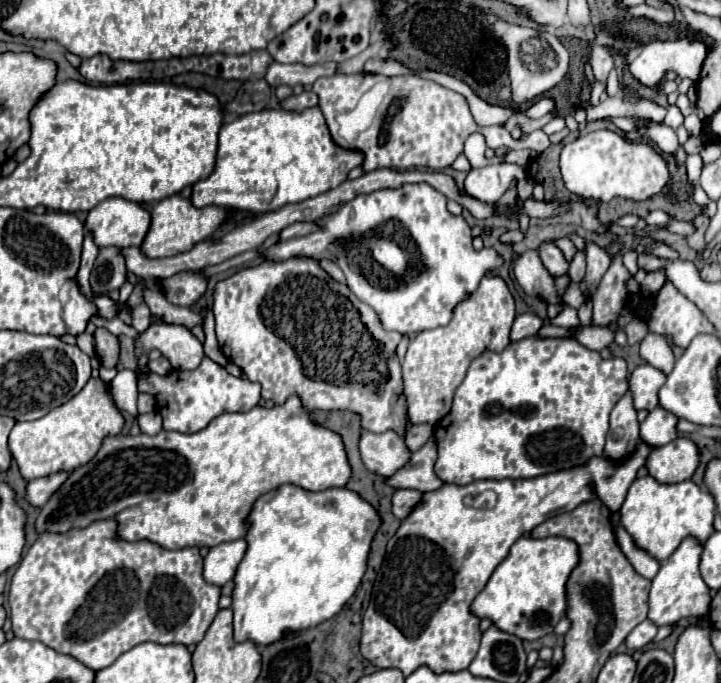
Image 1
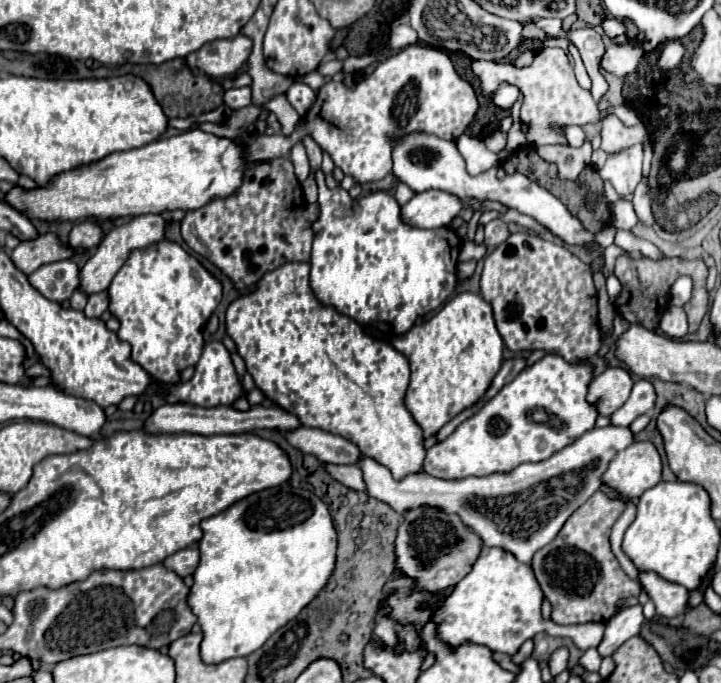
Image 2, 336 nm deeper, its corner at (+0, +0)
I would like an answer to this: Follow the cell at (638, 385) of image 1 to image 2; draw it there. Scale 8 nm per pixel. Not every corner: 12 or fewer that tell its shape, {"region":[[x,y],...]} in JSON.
{"region":[[622,366],[592,380],[588,402],[612,416],[634,380]]}

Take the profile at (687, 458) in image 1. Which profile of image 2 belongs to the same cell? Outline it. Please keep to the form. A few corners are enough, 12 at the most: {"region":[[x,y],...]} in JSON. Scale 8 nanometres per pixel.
{"region":[[634,442],[602,482],[638,498],[662,480],[652,442]]}

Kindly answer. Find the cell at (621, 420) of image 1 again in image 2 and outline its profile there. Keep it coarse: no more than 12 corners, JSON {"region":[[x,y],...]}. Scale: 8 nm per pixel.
{"region":[[638,572],[642,592],[656,604],[656,614],[686,614],[688,590]]}

